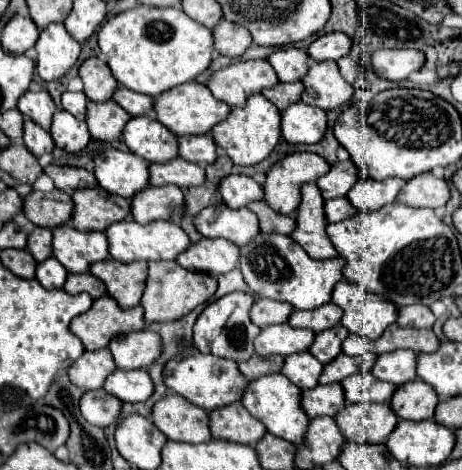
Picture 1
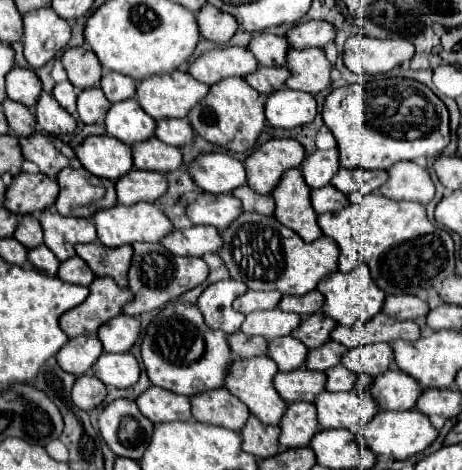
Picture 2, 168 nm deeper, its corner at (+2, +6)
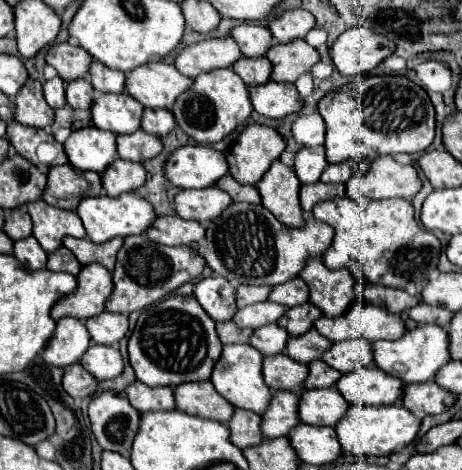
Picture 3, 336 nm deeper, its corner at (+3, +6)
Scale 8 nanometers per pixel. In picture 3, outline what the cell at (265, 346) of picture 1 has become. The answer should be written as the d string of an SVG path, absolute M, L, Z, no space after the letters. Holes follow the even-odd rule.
M264 300L260 304L248 304L244 308L238 308L236 316L232 318L240 328L260 328L264 324L278 322L278 318L284 314L284 306Z

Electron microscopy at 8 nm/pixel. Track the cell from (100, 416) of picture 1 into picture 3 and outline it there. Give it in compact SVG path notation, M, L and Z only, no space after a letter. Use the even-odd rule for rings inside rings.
M78 362L72 364L68 370L64 370L62 376L62 388L72 398L86 398L96 392L96 380L92 374L88 374Z

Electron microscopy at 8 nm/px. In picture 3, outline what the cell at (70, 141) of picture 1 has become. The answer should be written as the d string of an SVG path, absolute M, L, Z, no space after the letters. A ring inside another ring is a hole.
M28 78L20 92L14 96L14 120L34 128L48 128L54 120L54 110L42 94L42 84Z

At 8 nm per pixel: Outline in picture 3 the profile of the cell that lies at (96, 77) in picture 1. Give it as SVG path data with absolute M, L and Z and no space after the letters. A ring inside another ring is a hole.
M66 42L66 44L52 44L46 52L46 62L56 68L62 80L70 82L86 76L92 56L78 44Z

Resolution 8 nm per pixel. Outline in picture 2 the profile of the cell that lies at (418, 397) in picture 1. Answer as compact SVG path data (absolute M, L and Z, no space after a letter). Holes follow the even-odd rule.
M391 368L389 372L375 376L369 394L377 400L381 410L411 410L421 396L421 386L399 368Z

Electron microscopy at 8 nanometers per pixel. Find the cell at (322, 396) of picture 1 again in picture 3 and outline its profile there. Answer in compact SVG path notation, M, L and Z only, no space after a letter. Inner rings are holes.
M286 354L264 356L262 374L264 374L266 384L272 390L290 390L290 392L294 392L306 380L308 368L306 368L306 364L300 364L300 362L292 360Z

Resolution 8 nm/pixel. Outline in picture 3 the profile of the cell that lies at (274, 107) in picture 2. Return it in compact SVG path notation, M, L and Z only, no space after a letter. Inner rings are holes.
M272 80L250 88L250 100L254 110L268 118L284 118L298 112L304 104L294 84L280 84Z

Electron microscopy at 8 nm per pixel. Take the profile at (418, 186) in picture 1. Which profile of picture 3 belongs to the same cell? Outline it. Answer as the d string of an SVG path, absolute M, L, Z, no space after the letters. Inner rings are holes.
M378 156L372 160L366 172L352 176L346 184L346 196L354 198L360 194L370 200L384 198L406 198L412 200L420 190L420 178L414 166L398 164L390 156Z

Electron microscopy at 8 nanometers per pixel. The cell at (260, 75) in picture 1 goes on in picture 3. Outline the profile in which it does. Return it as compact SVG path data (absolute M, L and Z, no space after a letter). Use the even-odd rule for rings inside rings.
M206 38L184 46L174 60L176 70L194 78L214 68L230 68L240 58L240 48L232 38Z

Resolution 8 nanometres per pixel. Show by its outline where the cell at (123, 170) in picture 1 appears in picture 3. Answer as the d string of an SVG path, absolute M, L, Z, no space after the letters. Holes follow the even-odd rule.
M96 126L78 128L64 142L64 152L74 168L100 174L116 156L116 136Z

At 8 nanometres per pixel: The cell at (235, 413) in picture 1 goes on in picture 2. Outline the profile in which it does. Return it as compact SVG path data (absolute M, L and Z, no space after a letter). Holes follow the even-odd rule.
M227 388L193 396L191 406L193 418L197 422L205 422L211 426L225 426L235 432L239 432L251 416L249 408L245 408L245 404L239 398L235 398Z

